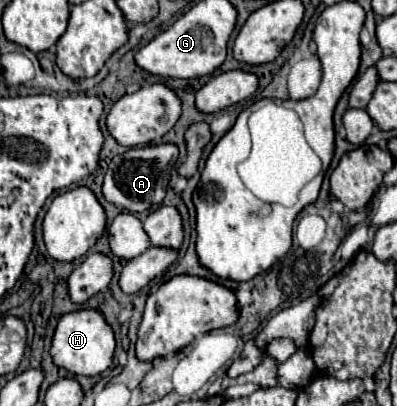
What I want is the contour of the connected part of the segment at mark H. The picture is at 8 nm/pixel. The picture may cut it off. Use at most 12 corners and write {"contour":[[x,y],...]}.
{"contour":[[98,308],[64,314],[52,338],[54,364],[96,376],[116,350]]}

